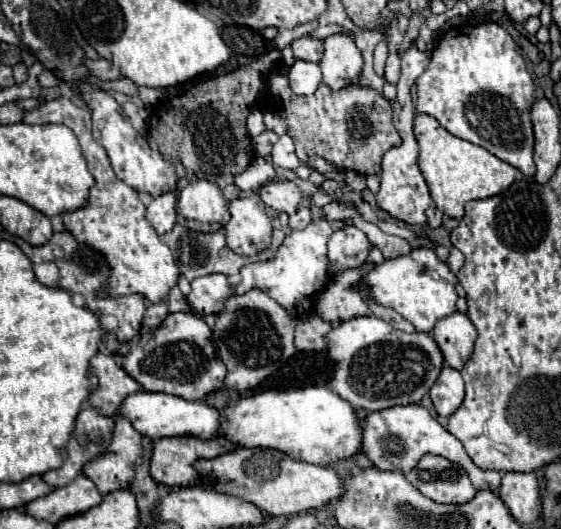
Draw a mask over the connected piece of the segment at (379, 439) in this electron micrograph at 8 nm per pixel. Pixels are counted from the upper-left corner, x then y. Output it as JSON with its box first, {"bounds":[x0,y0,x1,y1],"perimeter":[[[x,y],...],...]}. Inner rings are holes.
{"bounds":[362,405,500,491],"perimeter":[[[406,405],[406,407],[390,407],[390,409],[382,409],[382,411],[374,411],[368,413],[368,417],[362,421],[362,451],[370,457],[370,461],[380,469],[380,471],[400,471],[400,473],[408,473],[410,469],[414,469],[414,465],[420,461],[422,455],[442,455],[448,461],[458,463],[470,477],[472,485],[476,489],[490,489],[490,491],[498,491],[500,487],[500,471],[488,471],[488,469],[480,469],[472,463],[472,459],[468,457],[468,453],[464,451],[462,443],[450,435],[430,413],[428,409],[424,409],[422,405]],[[388,439],[396,441],[396,449],[388,449],[386,441]]]}

